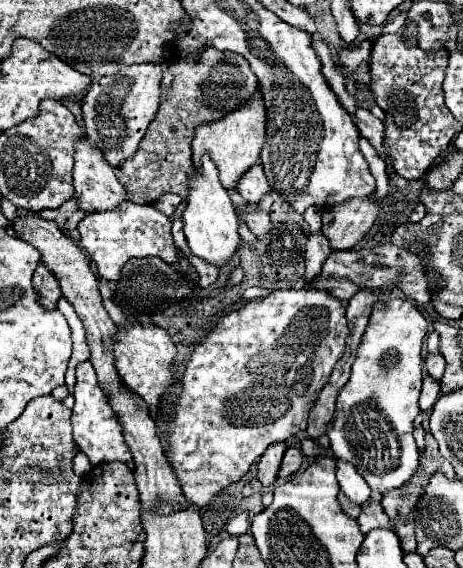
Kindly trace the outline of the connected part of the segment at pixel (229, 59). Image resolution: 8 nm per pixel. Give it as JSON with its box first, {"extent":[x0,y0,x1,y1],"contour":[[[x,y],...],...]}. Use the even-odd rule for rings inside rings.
{"extent":[118,46,258,204],"contour":[[[204,46],[200,58],[188,56],[162,62],[162,96],[156,118],[150,122],[146,136],[134,158],[126,160],[118,178],[128,188],[128,200],[134,204],[154,204],[156,198],[172,192],[188,196],[192,180],[192,138],[200,124],[210,124],[222,116],[248,104],[258,92],[258,80],[242,54],[222,52],[214,46]]]}

